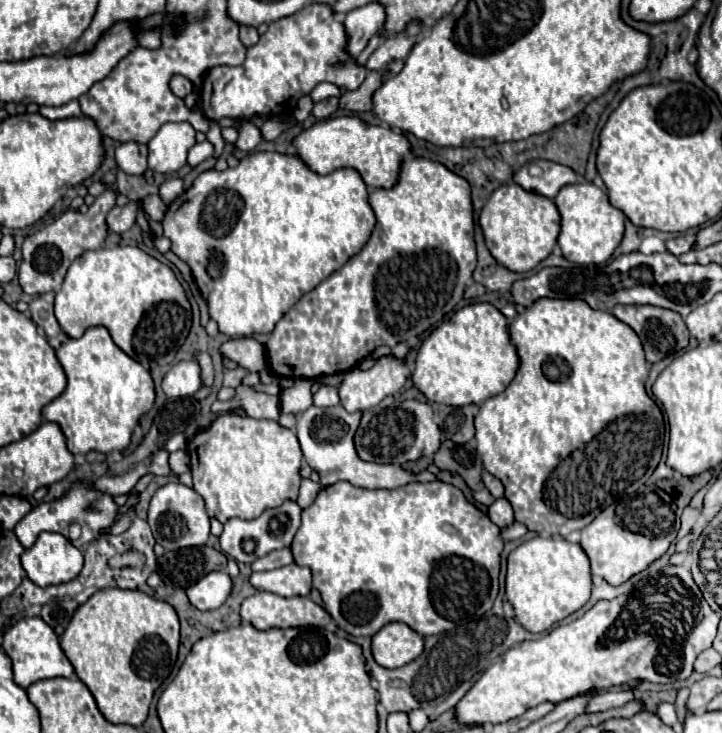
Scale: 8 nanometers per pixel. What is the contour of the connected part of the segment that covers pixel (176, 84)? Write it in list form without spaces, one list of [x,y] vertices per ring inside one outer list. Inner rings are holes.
[[[174,75],[174,77],[170,79],[170,89],[172,89],[174,95],[186,97],[186,95],[192,91],[192,83],[190,83],[186,77],[182,77],[182,75]]]

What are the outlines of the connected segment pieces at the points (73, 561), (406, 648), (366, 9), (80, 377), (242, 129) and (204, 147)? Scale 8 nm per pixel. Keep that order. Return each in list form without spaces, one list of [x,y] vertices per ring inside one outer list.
[[[42,533],[36,545],[22,553],[22,565],[36,585],[48,587],[72,581],[80,573],[84,557],[60,533]]]
[[[388,623],[372,637],[372,655],[378,665],[394,669],[414,661],[424,651],[424,639],[406,623]]]
[[[368,3],[360,9],[348,11],[344,19],[344,29],[348,37],[346,51],[352,57],[358,57],[368,39],[380,31],[380,25],[384,25],[384,7],[380,3]]]
[[[90,327],[80,339],[68,339],[56,351],[56,357],[66,371],[68,387],[42,409],[42,415],[62,427],[66,445],[74,455],[88,451],[104,455],[124,451],[130,445],[138,419],[154,403],[150,373],[112,341],[106,327]]]
[[[243,121],[238,128],[238,139],[234,143],[237,150],[252,151],[260,141],[262,141],[262,135],[260,135],[260,129],[252,123],[252,121]]]
[[[210,141],[204,143],[196,143],[190,151],[188,151],[188,165],[194,169],[198,163],[202,163],[204,159],[214,155],[214,145]]]

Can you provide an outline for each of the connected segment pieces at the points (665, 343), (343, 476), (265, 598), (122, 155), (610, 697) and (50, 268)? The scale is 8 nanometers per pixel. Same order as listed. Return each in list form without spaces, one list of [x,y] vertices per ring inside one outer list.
[[[616,305],[612,309],[612,313],[636,331],[636,335],[640,337],[640,341],[644,345],[648,363],[656,363],[656,361],[688,347],[688,329],[686,329],[682,317],[670,309],[654,307],[654,305]]]
[[[342,405],[338,407],[308,407],[296,421],[296,435],[304,453],[304,459],[308,465],[320,475],[320,485],[328,487],[338,481],[348,481],[356,487],[364,489],[396,489],[402,485],[408,485],[412,481],[428,483],[436,477],[428,471],[410,473],[402,469],[400,465],[378,465],[378,463],[366,463],[356,455],[354,449],[354,433],[360,423],[362,413],[348,413]]]
[[[256,591],[252,597],[244,599],[240,615],[242,621],[252,623],[260,631],[272,627],[326,627],[332,621],[330,613],[310,601],[310,597],[280,597],[270,591]]]
[[[122,143],[116,149],[116,163],[128,175],[142,175],[146,171],[148,153],[144,153],[142,143]]]
[[[612,689],[600,691],[588,701],[584,713],[598,713],[598,711],[608,711],[612,707],[622,707],[632,699],[634,699],[634,695],[630,691],[612,691]]]
[[[108,189],[102,195],[96,197],[96,201],[90,205],[86,213],[68,209],[64,211],[52,225],[36,231],[34,235],[26,237],[22,243],[22,263],[18,267],[18,279],[28,295],[42,295],[48,291],[60,291],[60,285],[64,281],[64,275],[70,267],[70,263],[80,257],[84,251],[100,249],[106,235],[106,215],[116,205],[116,189]]]

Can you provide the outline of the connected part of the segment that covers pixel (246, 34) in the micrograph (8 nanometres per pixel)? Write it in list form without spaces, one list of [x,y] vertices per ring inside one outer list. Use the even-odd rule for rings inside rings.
[[[242,25],[240,27],[240,41],[246,45],[246,47],[252,47],[258,43],[258,31],[254,27],[246,27]]]

